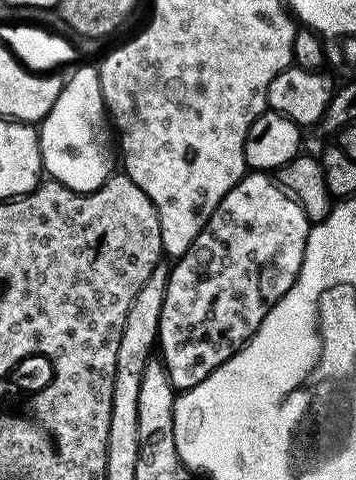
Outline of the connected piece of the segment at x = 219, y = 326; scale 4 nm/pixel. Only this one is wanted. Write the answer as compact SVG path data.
M246 173L227 197L219 201L199 237L195 237L187 253L174 262L177 264L161 295L157 347L173 390L177 393L189 391L211 377L219 365L226 363L255 334L263 317L267 317L269 310L280 301L275 295L287 293L297 280L310 226L311 221L301 206L277 184L276 178L265 173Z

